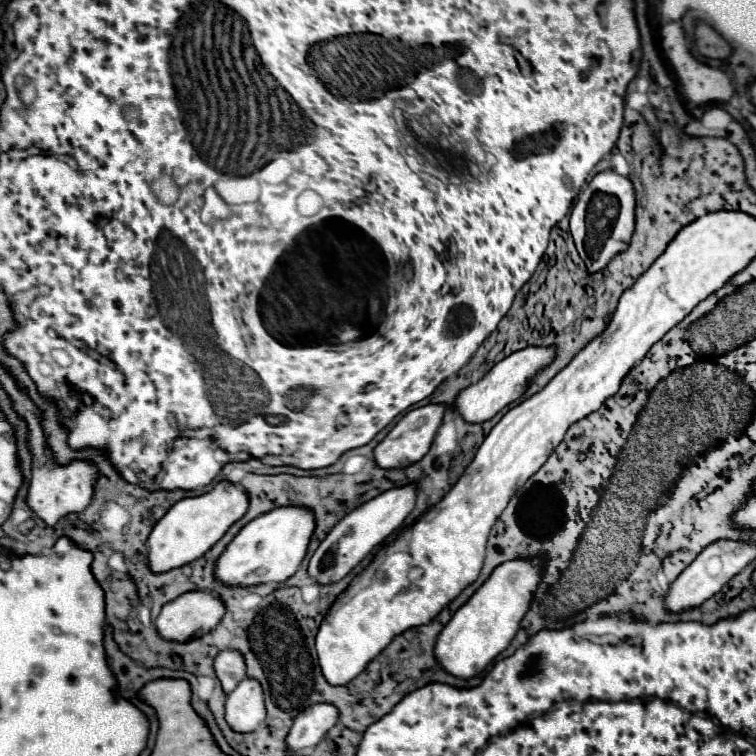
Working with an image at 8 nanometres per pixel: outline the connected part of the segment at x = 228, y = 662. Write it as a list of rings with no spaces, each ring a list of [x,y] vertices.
[[[222,650],[214,660],[214,668],[226,694],[230,694],[238,682],[246,678],[246,662],[242,662],[242,654],[238,654],[238,650]]]

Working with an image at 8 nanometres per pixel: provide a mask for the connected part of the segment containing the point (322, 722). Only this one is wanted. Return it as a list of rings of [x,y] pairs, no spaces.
[[[320,702],[318,706],[308,706],[302,710],[290,728],[286,744],[296,754],[302,754],[304,748],[316,746],[322,736],[338,722],[338,710],[330,702]]]

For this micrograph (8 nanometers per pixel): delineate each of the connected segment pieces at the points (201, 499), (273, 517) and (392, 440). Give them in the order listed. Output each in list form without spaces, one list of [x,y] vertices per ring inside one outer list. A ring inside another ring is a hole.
[[[220,480],[210,492],[200,496],[188,496],[178,500],[154,526],[148,538],[148,560],[152,572],[166,572],[184,564],[198,560],[206,554],[222,536],[224,532],[246,514],[250,506],[250,494],[238,484],[228,480]]]
[[[280,506],[278,510],[260,514],[258,518],[248,522],[222,552],[216,564],[216,578],[226,584],[240,586],[284,582],[298,570],[302,560],[306,558],[314,528],[316,518],[310,506]]]
[[[426,404],[420,408],[412,408],[408,410],[396,424],[394,428],[388,432],[388,436],[374,448],[374,458],[376,464],[382,468],[406,468],[414,462],[418,462],[430,448],[432,438],[436,434],[436,428],[442,422],[446,406],[444,404]]]

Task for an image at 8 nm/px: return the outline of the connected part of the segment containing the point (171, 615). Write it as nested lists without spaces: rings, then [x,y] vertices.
[[[192,590],[186,592],[182,596],[178,596],[176,600],[168,602],[160,616],[156,618],[156,630],[166,638],[166,640],[178,640],[178,642],[186,642],[190,638],[196,638],[196,634],[206,634],[210,630],[214,630],[222,618],[226,614],[226,604],[220,596],[212,594],[210,590]]]

